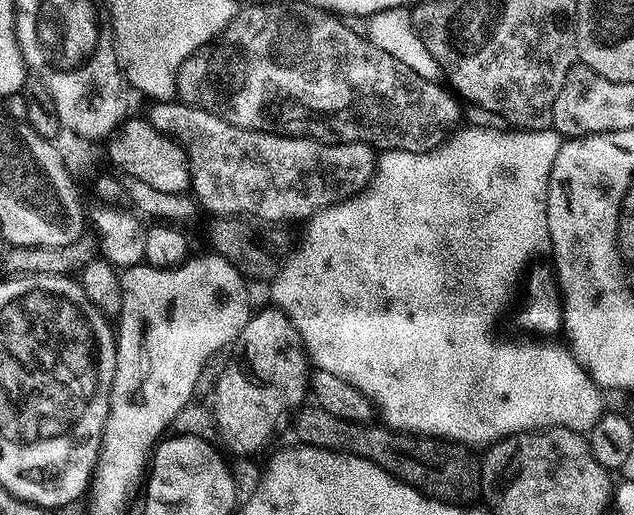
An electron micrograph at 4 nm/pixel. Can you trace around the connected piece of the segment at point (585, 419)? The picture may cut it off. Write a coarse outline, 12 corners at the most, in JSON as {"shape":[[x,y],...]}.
{"shape":[[561,137],[380,151],[270,285],[397,432],[590,433],[562,343],[495,323]]}

